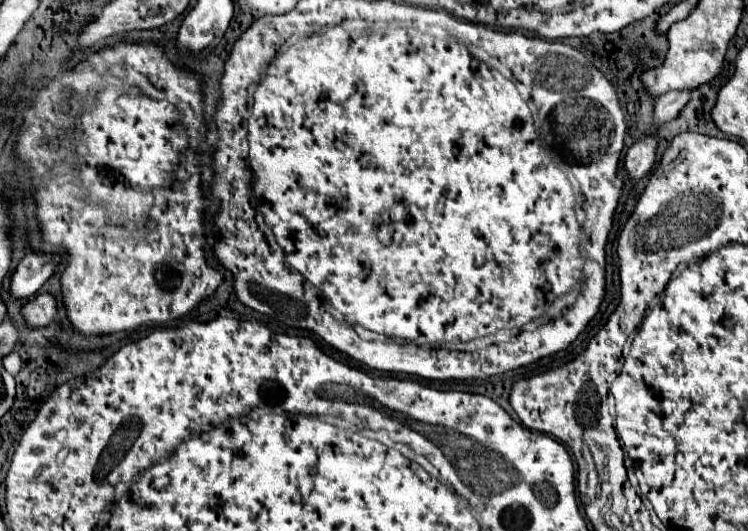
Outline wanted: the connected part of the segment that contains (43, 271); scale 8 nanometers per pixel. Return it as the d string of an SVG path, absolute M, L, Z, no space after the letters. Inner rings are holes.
M28 253L16 267L10 279L10 295L14 299L34 297L36 291L52 277L58 257Z

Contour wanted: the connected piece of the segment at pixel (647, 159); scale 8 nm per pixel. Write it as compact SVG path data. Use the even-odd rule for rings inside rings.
M646 135L638 139L628 151L624 159L624 173L632 181L642 179L654 165L654 153L656 153L656 137Z

